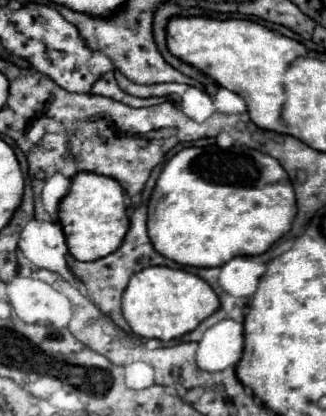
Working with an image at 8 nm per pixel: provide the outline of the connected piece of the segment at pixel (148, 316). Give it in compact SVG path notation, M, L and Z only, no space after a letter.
M148 267L134 273L122 295L122 315L126 317L132 333L142 339L180 339L194 331L200 321L210 317L218 307L220 301L204 279L170 267Z

